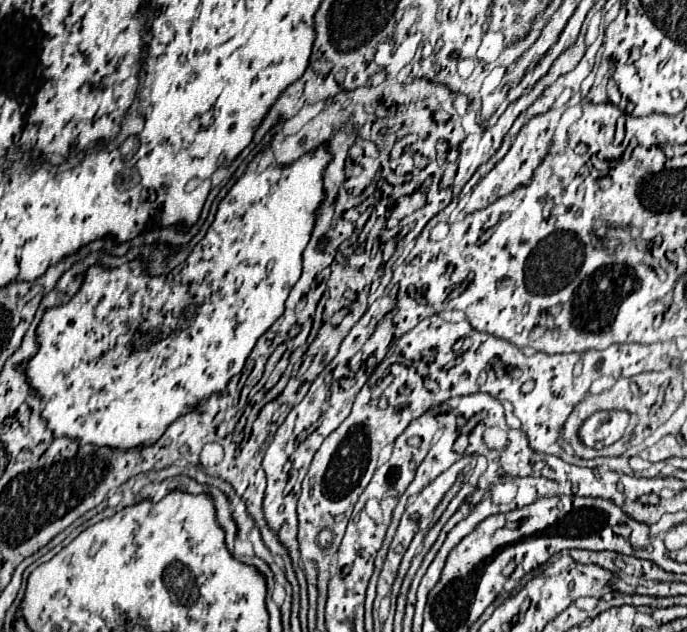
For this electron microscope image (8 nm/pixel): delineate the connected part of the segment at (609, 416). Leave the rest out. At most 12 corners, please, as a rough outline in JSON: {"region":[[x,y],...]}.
{"region":[[599,411],[579,431],[587,447],[603,449],[625,435],[627,411]]}

